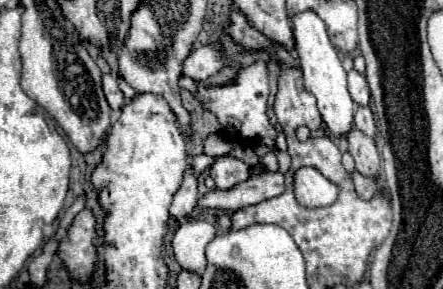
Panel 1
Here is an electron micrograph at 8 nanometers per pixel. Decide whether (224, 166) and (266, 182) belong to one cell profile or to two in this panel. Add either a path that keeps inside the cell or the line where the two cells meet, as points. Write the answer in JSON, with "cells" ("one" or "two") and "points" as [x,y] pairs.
{"cells":"two","points":[[215,189],[228,191],[234,188],[235,185],[247,181],[251,175]]}

